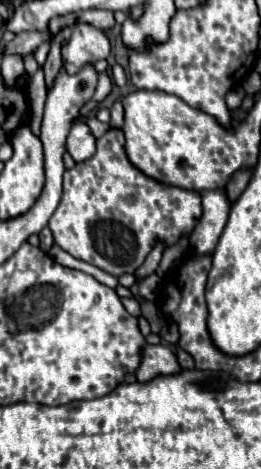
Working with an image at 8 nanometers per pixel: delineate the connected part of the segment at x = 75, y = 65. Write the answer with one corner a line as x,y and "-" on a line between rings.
76,24
70,42
62,50
66,70
70,74
78,72
84,64
108,58
110,42
106,34
90,24

